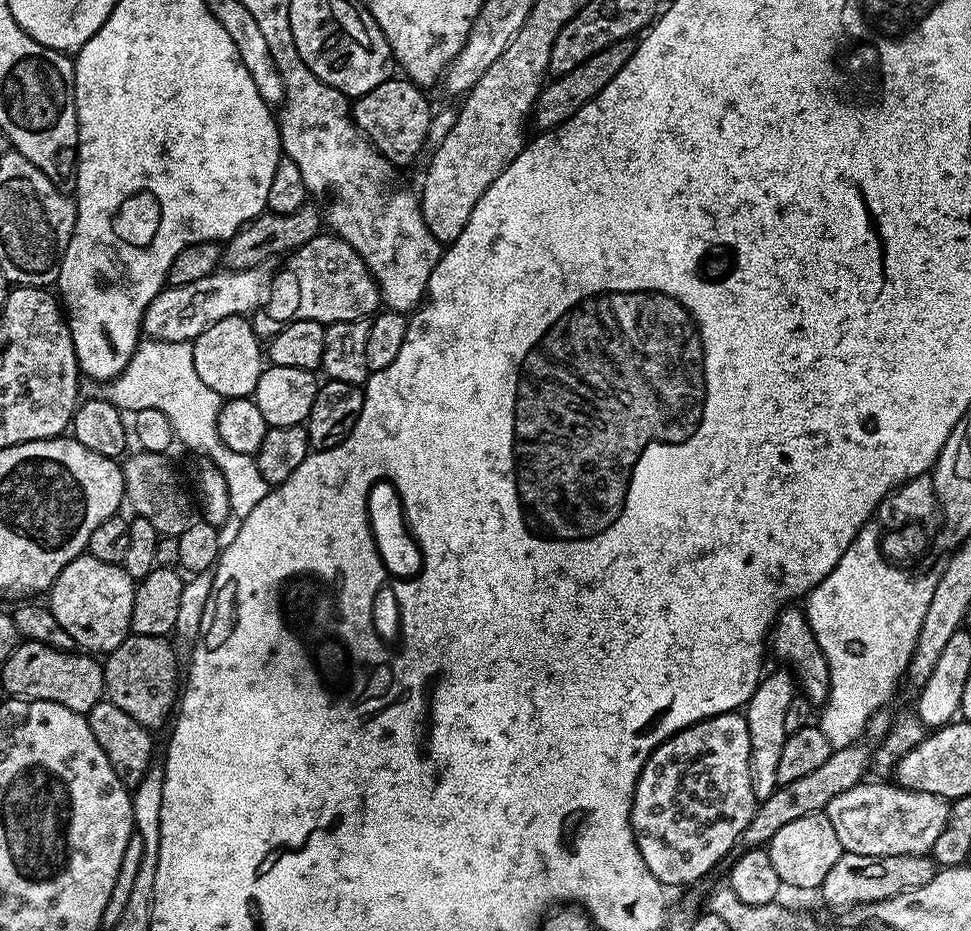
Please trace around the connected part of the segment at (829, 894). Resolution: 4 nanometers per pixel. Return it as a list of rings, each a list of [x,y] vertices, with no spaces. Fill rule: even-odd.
[[[845,852],[838,858],[838,862],[834,862],[830,874],[826,874],[826,878],[820,883],[818,895],[832,908],[851,910],[862,904],[894,898],[894,894],[902,894],[918,886],[926,886],[926,882],[930,882],[930,878],[934,878],[937,871],[938,865],[931,855],[867,856]]]

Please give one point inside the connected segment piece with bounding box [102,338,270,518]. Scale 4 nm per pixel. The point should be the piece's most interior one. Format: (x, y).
(160, 375)

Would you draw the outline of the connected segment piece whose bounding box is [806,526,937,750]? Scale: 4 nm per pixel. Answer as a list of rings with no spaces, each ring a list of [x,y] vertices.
[[[872,526],[864,527],[854,542],[850,542],[838,566],[834,566],[822,582],[815,584],[806,597],[806,615],[812,625],[812,633],[829,663],[829,696],[820,712],[818,727],[822,734],[826,734],[826,742],[830,742],[833,750],[857,743],[865,735],[868,719],[881,711],[884,703],[895,694],[896,683],[907,673],[912,660],[912,651],[922,630],[922,618],[926,618],[926,606],[930,606],[930,598],[934,598],[937,573],[920,572],[911,576],[903,572],[903,567],[885,559],[880,542],[881,537]]]

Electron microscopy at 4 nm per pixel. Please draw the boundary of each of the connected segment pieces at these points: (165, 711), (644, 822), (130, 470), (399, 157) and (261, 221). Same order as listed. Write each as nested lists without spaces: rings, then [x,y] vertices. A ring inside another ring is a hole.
[[[132,634],[122,642],[122,646],[107,653],[102,664],[106,699],[114,702],[114,706],[126,710],[126,714],[130,714],[134,722],[149,730],[157,730],[164,723],[167,725],[178,704],[182,668],[176,665],[176,652],[168,642],[162,636]]]
[[[739,711],[723,712],[697,724],[691,724],[686,730],[674,734],[669,740],[662,742],[653,750],[636,783],[636,793],[632,799],[632,833],[646,866],[650,866],[650,874],[654,874],[654,878],[658,878],[661,884],[665,886],[692,884],[695,880],[702,879],[732,847],[735,849],[739,845],[742,830],[746,830],[750,818],[756,812],[757,803],[750,778],[750,726],[748,725],[748,717]]]
[[[136,450],[136,453],[130,456],[122,464],[124,499],[127,507],[132,507],[131,511],[135,515],[146,518],[146,522],[151,522],[161,537],[180,536],[182,530],[186,530],[186,526],[190,526],[194,519],[194,504],[190,499],[189,489],[187,492],[180,485],[180,480],[176,477],[176,472],[172,469],[171,462],[167,460],[169,457],[165,453]]]
[[[389,78],[383,80],[378,86],[374,86],[374,90],[355,97],[350,108],[350,115],[356,123],[356,127],[394,166],[410,163],[423,148],[426,148],[428,131],[432,125],[432,113],[434,111],[433,105],[428,105],[428,100],[424,97],[425,89],[421,85],[414,84],[407,78],[399,79]]]
[[[312,202],[303,204],[301,208],[294,210],[294,214],[276,214],[265,210],[253,220],[249,220],[223,245],[223,267],[233,272],[258,268],[267,265],[271,256],[276,256],[279,252],[291,254],[306,242],[310,242],[310,238],[321,235],[322,212],[321,209],[319,212],[314,204]]]

